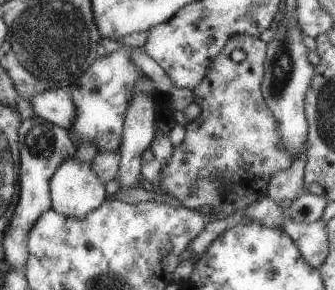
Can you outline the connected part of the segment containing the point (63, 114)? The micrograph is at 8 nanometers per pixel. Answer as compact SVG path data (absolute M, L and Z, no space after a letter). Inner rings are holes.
M45 89L37 95L33 95L28 101L33 117L39 117L43 122L53 123L67 131L71 127L75 109L73 109L69 91L66 89Z

